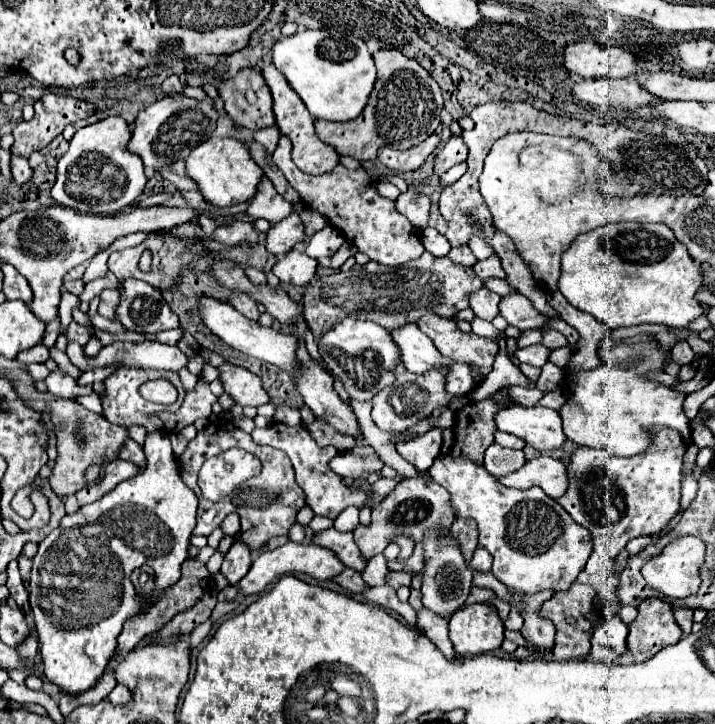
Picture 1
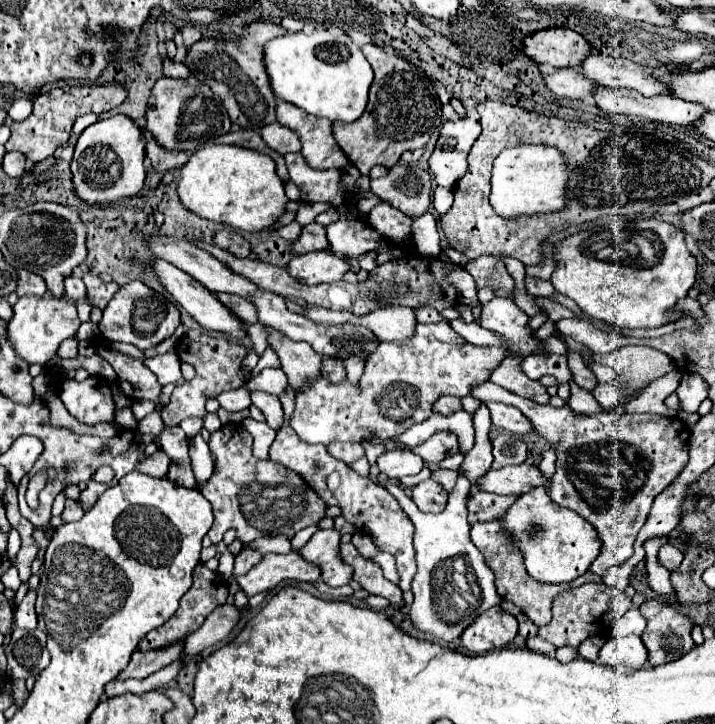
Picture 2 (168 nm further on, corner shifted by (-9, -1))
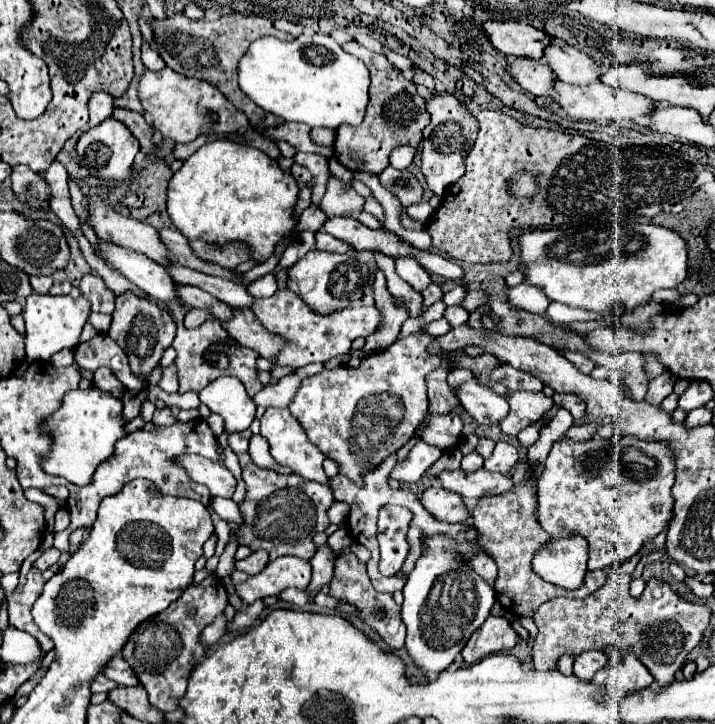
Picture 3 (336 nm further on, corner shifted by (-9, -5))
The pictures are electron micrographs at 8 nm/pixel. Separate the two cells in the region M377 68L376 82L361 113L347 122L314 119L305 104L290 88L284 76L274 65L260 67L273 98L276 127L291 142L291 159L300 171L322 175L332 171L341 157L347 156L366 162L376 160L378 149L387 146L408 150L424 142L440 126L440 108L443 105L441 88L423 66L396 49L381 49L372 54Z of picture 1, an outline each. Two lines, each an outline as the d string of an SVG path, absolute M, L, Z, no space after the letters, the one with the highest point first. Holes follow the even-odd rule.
M396 49L378 50L372 54L372 59L374 59L374 65L377 68L377 77L364 110L354 120L347 122L315 119L315 131L320 139L329 146L334 147L341 157L347 156L361 162L376 160L378 149L383 146L403 151L424 142L431 134L437 132L441 122L438 113L443 105L439 84L432 79L430 73L418 64L416 60L404 56Z
M274 65L260 67L260 69L266 85L271 90L276 127L279 128L281 135L287 136L290 140L291 159L296 167L309 175L322 175L332 171L341 162L341 156L334 147L329 146L316 135L315 119L310 115L310 111L307 111L305 104L299 100L299 96L290 88L284 76Z

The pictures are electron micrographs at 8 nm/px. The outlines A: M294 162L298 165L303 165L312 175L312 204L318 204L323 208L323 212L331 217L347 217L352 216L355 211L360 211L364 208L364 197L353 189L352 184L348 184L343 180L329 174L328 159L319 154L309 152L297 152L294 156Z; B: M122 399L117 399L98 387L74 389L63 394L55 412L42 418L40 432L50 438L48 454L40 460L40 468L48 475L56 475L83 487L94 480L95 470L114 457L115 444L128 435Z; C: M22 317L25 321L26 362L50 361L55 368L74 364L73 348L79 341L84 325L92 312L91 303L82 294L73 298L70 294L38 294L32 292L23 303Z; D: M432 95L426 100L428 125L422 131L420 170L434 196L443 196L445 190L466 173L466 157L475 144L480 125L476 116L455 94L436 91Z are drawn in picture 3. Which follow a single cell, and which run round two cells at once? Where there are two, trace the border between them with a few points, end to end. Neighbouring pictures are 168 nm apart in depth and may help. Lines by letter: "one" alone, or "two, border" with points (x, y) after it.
A: two, border (329, 174), (325, 183), (325, 192), (319, 204)
B: one
C: two, border (72, 349), (63, 348), (50, 360)
D: one

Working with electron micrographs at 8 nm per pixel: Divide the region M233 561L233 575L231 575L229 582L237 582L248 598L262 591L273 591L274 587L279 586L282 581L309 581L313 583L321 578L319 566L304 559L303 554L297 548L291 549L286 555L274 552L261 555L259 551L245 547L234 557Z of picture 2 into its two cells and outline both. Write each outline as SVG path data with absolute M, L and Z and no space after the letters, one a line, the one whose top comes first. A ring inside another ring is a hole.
M245 547L237 556L234 557L233 575L231 575L229 582L236 582L236 579L245 575L249 570L259 561L263 555L255 549Z
M293 548L286 555L265 553L261 561L245 575L237 578L236 582L250 598L262 591L273 591L274 587L279 586L282 581L313 583L319 578L321 578L319 566L304 559L300 550Z

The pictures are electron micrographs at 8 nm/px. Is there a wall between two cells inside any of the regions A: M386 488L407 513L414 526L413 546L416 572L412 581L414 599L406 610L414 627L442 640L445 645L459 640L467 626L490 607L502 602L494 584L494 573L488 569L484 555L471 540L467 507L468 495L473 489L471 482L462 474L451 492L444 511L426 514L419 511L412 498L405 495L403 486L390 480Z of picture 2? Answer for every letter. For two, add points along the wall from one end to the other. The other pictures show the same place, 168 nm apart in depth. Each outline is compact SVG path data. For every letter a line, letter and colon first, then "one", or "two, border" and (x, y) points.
A: one

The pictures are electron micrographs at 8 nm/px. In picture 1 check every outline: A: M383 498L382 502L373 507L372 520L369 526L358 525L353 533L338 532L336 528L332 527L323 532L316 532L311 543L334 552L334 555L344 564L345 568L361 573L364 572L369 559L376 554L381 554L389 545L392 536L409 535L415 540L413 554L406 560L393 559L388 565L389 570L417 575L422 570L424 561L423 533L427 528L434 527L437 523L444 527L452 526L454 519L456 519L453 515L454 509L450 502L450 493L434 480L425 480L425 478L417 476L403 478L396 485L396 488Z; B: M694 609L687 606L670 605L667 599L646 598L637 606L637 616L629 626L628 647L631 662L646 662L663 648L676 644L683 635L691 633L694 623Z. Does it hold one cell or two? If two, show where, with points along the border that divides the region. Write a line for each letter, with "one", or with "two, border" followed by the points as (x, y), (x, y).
A: two, border (353, 533), (354, 543), (368, 559)
B: two, border (671, 605), (670, 609), (683, 634)

